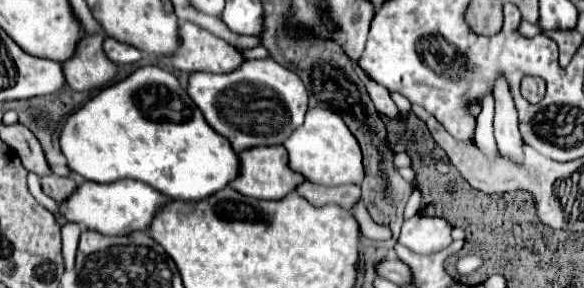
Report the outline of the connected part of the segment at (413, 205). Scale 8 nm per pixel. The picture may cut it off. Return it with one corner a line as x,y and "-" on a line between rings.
415,189
405,207
405,219
409,219
409,215
415,215
419,209
421,209
421,189

